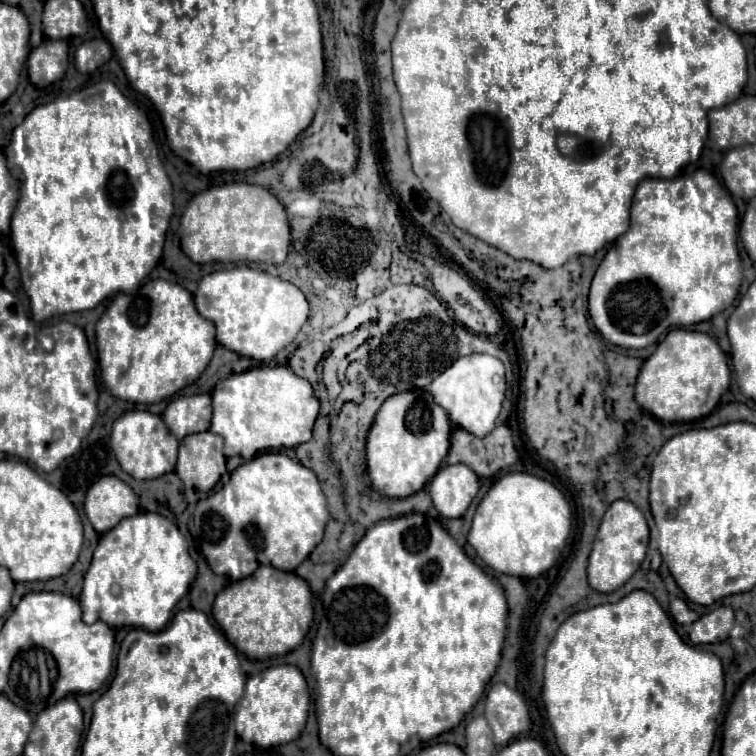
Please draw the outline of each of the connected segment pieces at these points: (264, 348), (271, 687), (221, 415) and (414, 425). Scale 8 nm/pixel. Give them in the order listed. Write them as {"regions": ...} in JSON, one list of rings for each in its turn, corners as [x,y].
{"regions":[[[[247,266],[203,276],[195,292],[195,306],[203,318],[215,322],[221,346],[261,362],[289,346],[309,316],[309,302],[295,284]]],[[[273,666],[249,676],[241,706],[235,706],[235,728],[243,742],[259,748],[293,742],[305,728],[309,712],[309,688],[297,666]]],[[[261,366],[241,374],[231,374],[215,386],[211,432],[219,434],[225,442],[225,456],[255,458],[263,450],[293,448],[311,440],[311,430],[319,414],[319,400],[305,378],[291,372],[289,366]]],[[[409,390],[383,402],[367,436],[367,476],[371,488],[387,498],[407,498],[423,490],[449,450],[451,422],[427,390]]]]}

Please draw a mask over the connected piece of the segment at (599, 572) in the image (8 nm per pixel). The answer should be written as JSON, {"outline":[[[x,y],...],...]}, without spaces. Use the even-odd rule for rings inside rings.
{"outline":[[[615,500],[605,512],[605,520],[601,522],[593,542],[593,550],[587,566],[589,586],[603,594],[609,594],[619,586],[623,586],[639,570],[647,546],[649,546],[649,526],[643,512],[629,500]]]}

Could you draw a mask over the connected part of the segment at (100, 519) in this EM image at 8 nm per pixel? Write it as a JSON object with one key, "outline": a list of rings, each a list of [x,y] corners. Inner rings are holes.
{"outline":[[[103,476],[87,490],[85,514],[95,532],[99,534],[105,534],[123,518],[135,516],[137,512],[139,512],[137,494],[117,476]]]}

